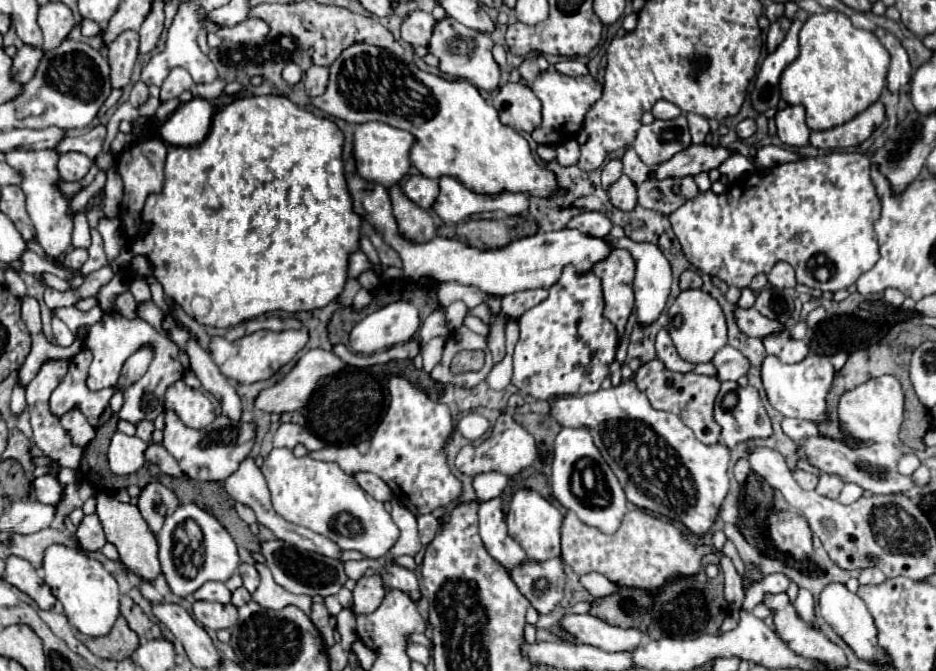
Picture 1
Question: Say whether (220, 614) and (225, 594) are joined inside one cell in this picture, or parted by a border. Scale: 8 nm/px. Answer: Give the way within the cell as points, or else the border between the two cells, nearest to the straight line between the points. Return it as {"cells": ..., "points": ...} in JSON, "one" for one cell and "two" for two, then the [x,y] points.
{"cells":"two","points":[[192,601],[203,600],[222,604],[230,604]]}

